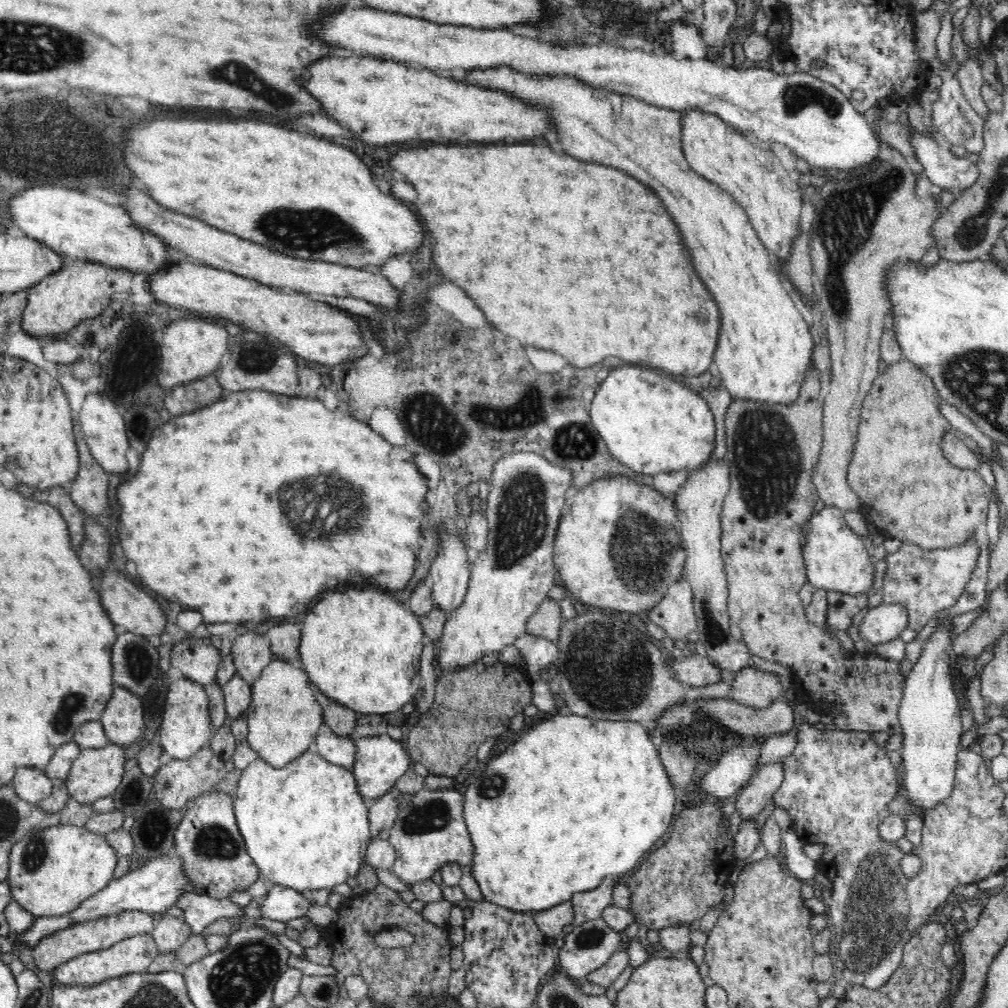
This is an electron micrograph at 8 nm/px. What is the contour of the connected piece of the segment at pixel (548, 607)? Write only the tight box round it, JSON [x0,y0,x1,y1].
[525,598,564,642]

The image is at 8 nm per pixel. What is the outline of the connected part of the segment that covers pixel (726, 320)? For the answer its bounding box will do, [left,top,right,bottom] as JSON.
[448,66,816,405]

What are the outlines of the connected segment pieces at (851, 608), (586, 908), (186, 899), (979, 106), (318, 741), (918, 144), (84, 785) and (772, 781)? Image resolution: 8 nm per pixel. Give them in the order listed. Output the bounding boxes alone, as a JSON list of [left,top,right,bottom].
[[826,591,867,630],[572,876,618,925],[174,892,245,936],[955,57,992,121],[313,723,358,770],[909,132,979,189],[65,742,127,804],[735,761,784,821]]

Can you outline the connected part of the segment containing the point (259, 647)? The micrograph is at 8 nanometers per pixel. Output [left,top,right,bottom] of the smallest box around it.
[230,630,274,685]

